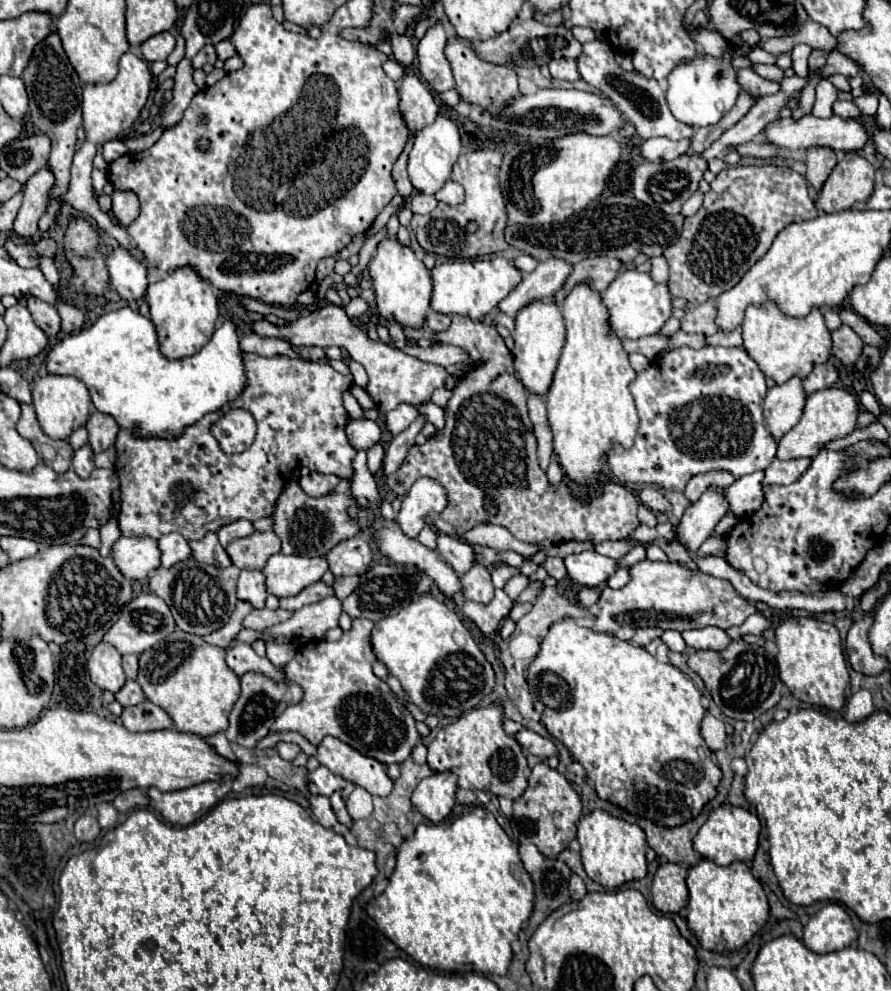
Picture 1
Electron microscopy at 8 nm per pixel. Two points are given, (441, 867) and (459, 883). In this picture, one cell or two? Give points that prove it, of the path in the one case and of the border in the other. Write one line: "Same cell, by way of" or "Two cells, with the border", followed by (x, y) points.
Same cell, by way of (446, 879)

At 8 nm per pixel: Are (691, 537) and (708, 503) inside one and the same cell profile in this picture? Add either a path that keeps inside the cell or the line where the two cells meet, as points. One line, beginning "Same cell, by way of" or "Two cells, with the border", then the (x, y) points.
Same cell, by way of (692, 521)

